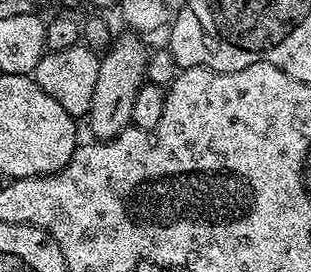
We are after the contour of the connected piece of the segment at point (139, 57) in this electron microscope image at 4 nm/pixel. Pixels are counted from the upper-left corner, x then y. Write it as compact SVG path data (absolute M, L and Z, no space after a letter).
M124 33L110 42L107 50L100 56L99 77L95 80L95 94L91 97L91 109L87 116L89 131L94 140L114 139L131 124L131 105L135 105L141 84L146 82L145 65L147 50L137 33Z

